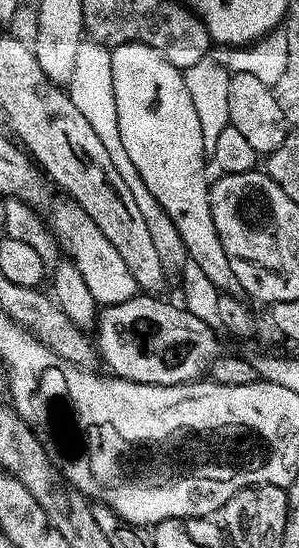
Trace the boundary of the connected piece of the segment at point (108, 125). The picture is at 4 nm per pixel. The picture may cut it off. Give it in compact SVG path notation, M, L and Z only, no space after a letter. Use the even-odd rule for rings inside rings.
M91 38L81 40L77 60L74 62L74 74L70 76L66 91L70 102L74 102L74 110L78 110L78 114L82 114L86 122L90 122L94 134L98 134L102 147L110 153L110 159L114 161L114 170L118 170L122 182L129 187L130 194L133 195L134 202L137 203L138 210L145 219L150 238L153 239L153 245L157 248L158 258L162 261L165 273L170 276L179 275L188 261L185 244L174 222L170 221L169 216L150 194L150 190L146 189L146 184L142 182L138 170L134 170L134 162L130 162L130 154L126 154L126 146L122 146L122 130L118 130L118 102L114 102L112 48L107 44L98 44Z

